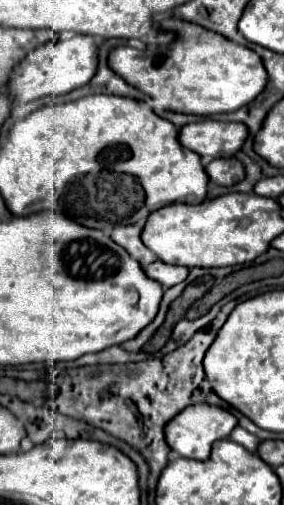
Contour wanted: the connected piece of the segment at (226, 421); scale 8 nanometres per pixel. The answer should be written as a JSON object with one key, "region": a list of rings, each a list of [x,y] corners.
{"region":[[[193,404],[165,426],[165,436],[167,436],[167,444],[175,454],[183,458],[193,458],[193,460],[207,460],[211,454],[213,442],[227,438],[235,426],[237,426],[237,418],[231,412],[219,406]]]}

